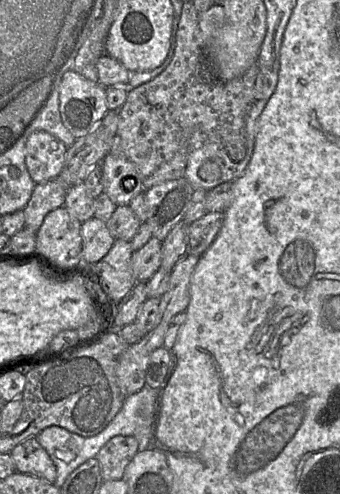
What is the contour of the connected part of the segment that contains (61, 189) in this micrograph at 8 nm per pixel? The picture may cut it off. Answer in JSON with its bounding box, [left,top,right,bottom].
[24,176,69,233]

